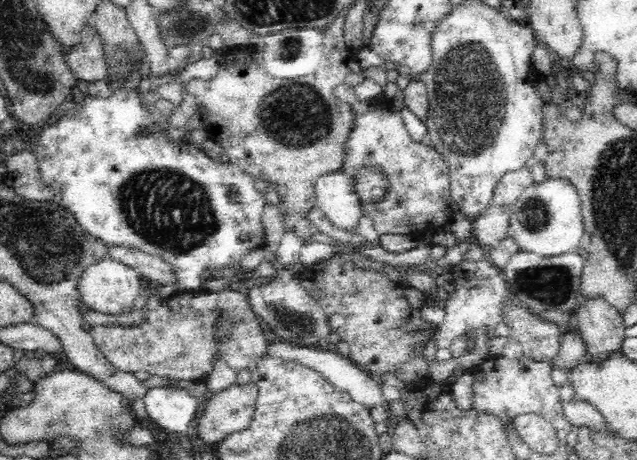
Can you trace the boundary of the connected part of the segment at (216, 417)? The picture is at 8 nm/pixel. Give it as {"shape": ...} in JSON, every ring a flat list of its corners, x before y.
{"shape":[[248,382,228,386,213,394,204,407,197,430,200,440,206,444,219,444,233,432,248,428,254,414,257,386]]}

